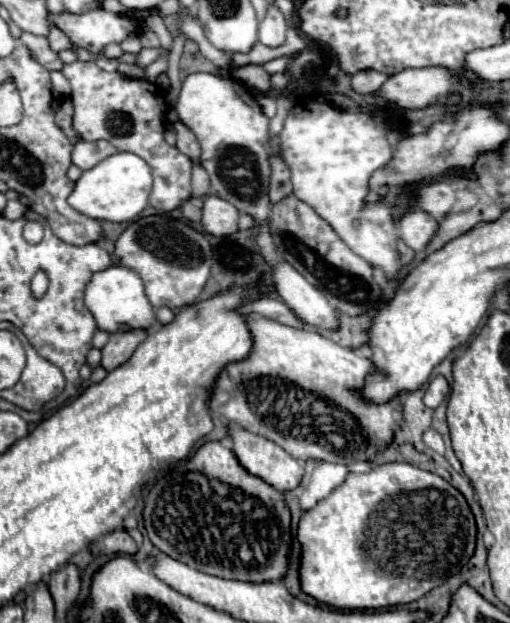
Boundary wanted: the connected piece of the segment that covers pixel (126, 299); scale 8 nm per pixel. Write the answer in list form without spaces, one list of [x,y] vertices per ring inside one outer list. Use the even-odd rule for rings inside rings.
[[[111,265],[103,271],[97,271],[85,291],[85,305],[93,313],[99,329],[107,333],[117,333],[123,329],[149,329],[155,323],[155,309],[149,303],[145,291],[143,291],[143,281],[141,277],[123,265]],[[137,323],[137,325],[133,325]]]

